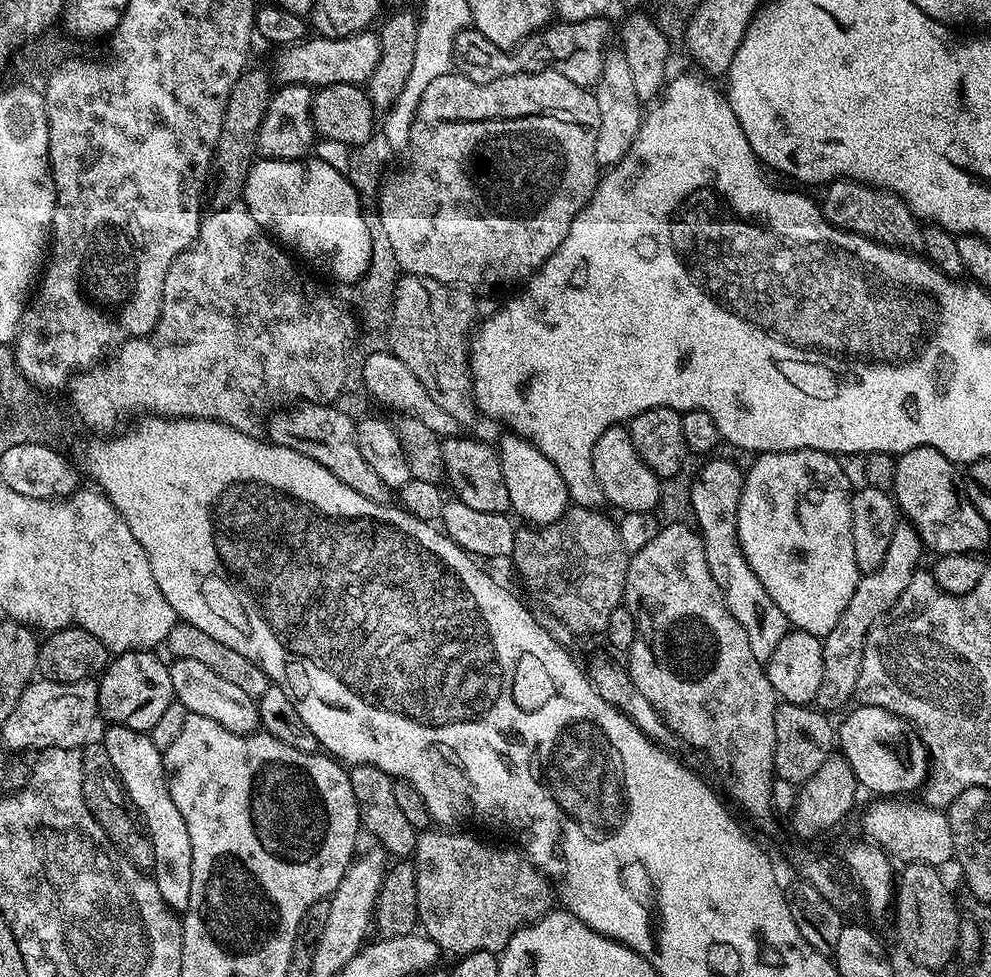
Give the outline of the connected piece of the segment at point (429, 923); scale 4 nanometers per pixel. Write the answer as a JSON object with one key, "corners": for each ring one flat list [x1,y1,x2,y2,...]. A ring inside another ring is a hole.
{"corners":[[432,826,416,837,414,877,418,924,423,935,430,937,440,947,441,953,453,952,456,958,468,956,472,952,499,954,521,928,527,928,535,920,541,920,545,914,553,911,554,884,523,851,515,852,512,848,495,848,492,844,483,844,478,837,464,831,468,830]]}

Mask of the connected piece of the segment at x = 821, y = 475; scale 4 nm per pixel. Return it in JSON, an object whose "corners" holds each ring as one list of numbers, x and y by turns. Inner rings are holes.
{"corners":[[799,448,789,452,761,452,753,460,756,461,753,462,752,469,747,469,744,489,740,495,740,505,738,506,738,538,742,546,742,554,746,558,746,562,750,562,750,570,754,570,754,574,758,574,758,582,762,582,762,586,766,586,770,598,774,598,774,606,778,606,778,610,782,610,782,614,786,614,789,625,793,629,823,638,828,635,830,630,834,630,838,618,842,618,846,606,850,606,850,598,854,598,854,590,862,575,854,558,854,534,852,533,852,494,854,489,850,486,846,474,842,474,839,459,830,452,820,452,816,448]]}

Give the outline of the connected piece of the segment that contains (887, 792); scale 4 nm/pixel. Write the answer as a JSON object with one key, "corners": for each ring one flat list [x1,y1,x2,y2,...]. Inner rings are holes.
{"corners":[[860,704,859,706,856,706,856,709,854,709,853,712,841,722,841,724,838,724,838,752,839,755,846,758,846,762,850,762,850,770,854,770,854,778,856,779,857,785,859,785,863,791,865,788,868,792,877,792,875,795,880,798,896,798,901,794,908,794,904,792,914,791,915,788,916,791,923,789,930,771,928,748,920,741,920,737,916,735,915,728,913,728,908,721,902,719,901,716,896,716,890,710,882,710,878,706,870,706,869,704]]}

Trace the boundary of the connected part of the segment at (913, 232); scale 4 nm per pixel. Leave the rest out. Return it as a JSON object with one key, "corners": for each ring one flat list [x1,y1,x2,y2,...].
{"corners":[[847,178,832,181,827,185,825,192,824,200,821,199,820,202,821,212,836,228,858,233,859,236,901,250,910,250,923,243,923,229,918,223,917,217,896,193,871,188,868,184]]}

